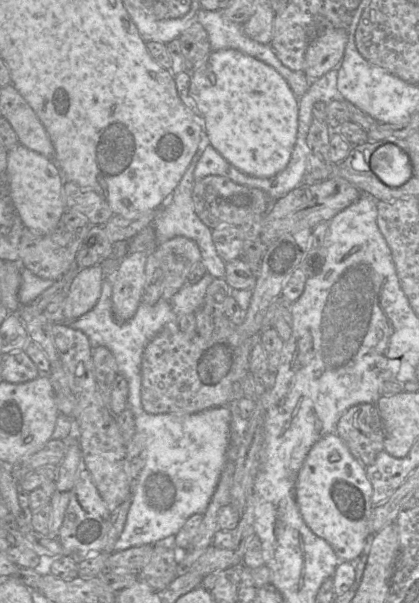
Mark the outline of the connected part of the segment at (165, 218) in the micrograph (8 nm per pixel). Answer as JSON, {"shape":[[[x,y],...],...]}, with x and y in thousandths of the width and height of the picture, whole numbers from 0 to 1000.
{"shape":[[[482,216],[473,247],[425,308],[418,312],[399,335],[379,345],[363,370],[341,378],[332,386],[327,386],[303,401],[303,420],[327,416],[358,420],[372,411],[375,406],[396,401],[413,393],[437,391],[461,398],[473,406],[480,421],[480,434],[489,441],[496,454],[501,454],[511,461],[537,459],[537,434],[520,425],[516,418],[511,403],[506,400],[506,381],[496,378],[468,357],[458,333],[458,315],[465,302],[461,292],[465,275],[477,264],[484,250],[499,239],[499,229],[492,219]]]}

